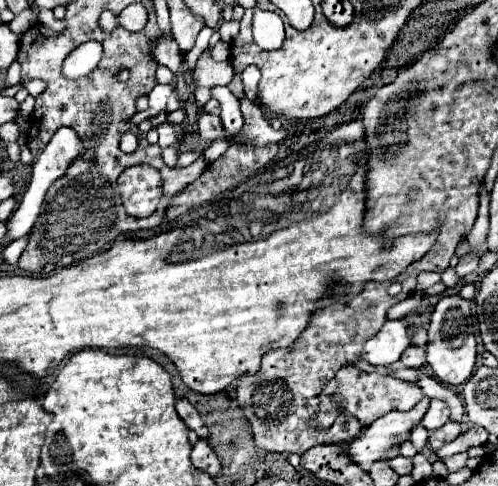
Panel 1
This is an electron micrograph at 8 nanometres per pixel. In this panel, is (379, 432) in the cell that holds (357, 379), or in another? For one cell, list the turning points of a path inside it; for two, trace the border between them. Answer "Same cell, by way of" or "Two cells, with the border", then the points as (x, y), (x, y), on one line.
Two cells, with the border (364, 429), (368, 429), (369, 426), (373, 425), (373, 422), (377, 421), (377, 418), (393, 410), (407, 411), (417, 404)

